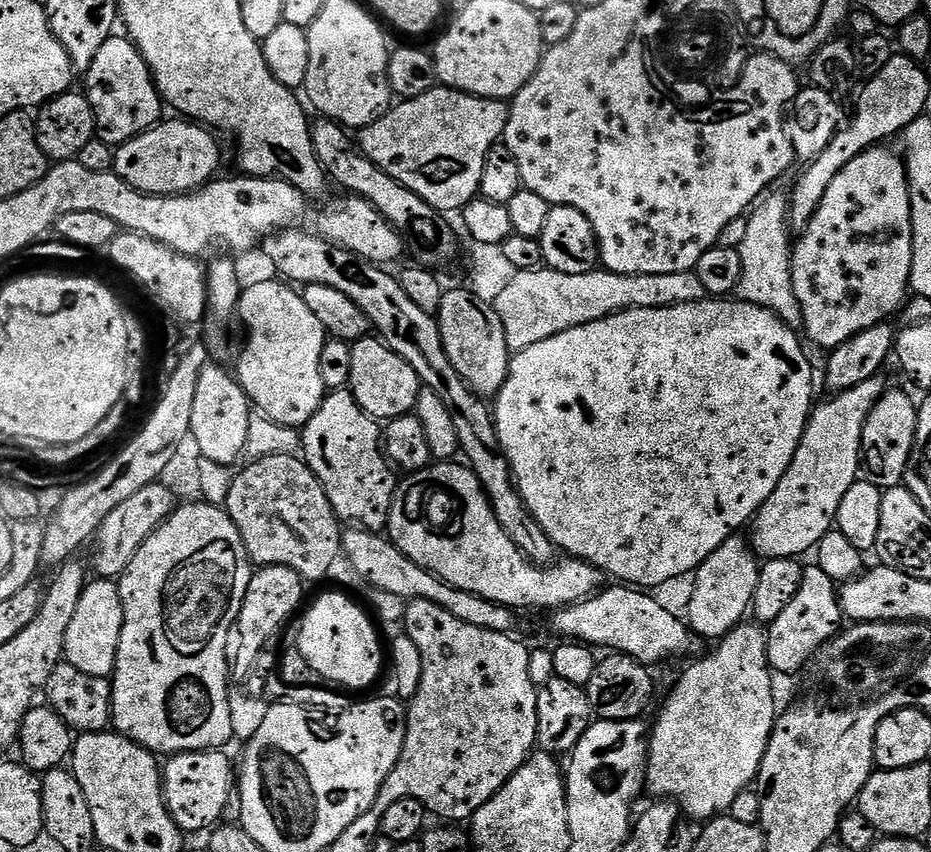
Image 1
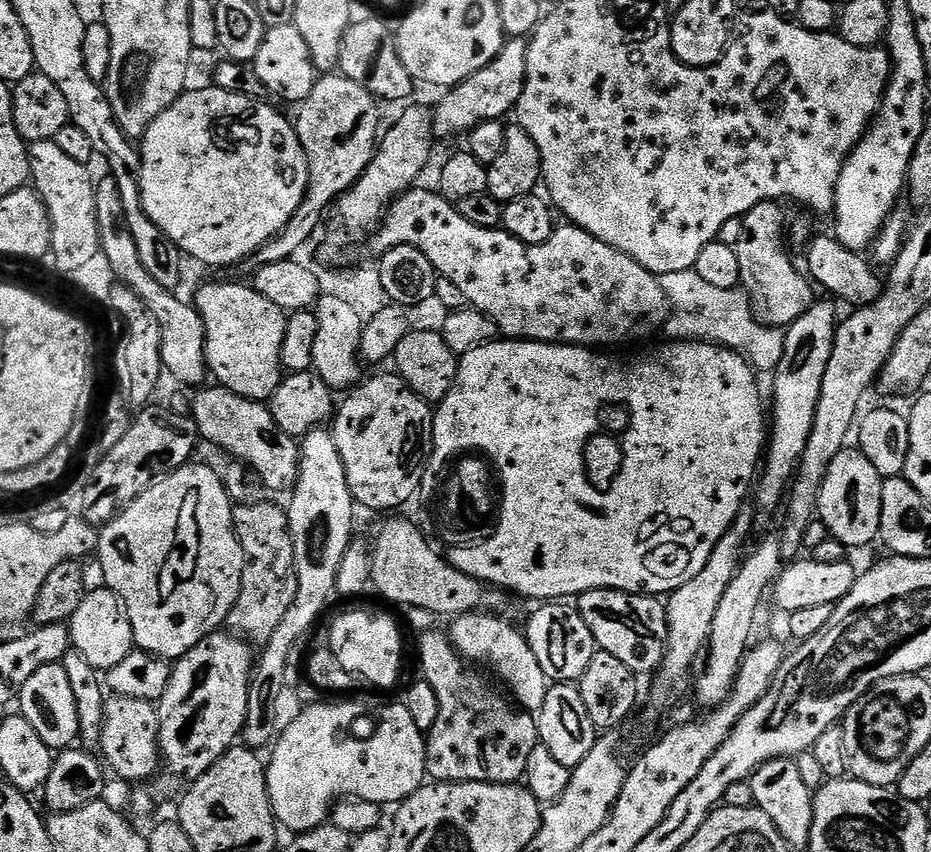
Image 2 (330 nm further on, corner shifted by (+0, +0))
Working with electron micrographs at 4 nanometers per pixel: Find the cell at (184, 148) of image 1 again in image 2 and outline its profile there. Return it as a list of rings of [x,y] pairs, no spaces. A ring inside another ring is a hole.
[[[209,86],[200,88],[197,92],[185,91],[184,95],[177,98],[152,125],[146,130],[146,134],[139,141],[138,149],[141,158],[141,206],[168,237],[173,240],[185,257],[193,256],[207,264],[209,269],[224,268],[227,264],[236,264],[239,260],[255,257],[256,251],[273,240],[275,236],[291,222],[294,214],[299,210],[300,203],[304,201],[304,195],[308,193],[308,159],[304,157],[304,147],[296,133],[293,121],[287,120],[276,108],[271,108],[260,98],[243,96],[242,94],[230,94],[226,90]]]

